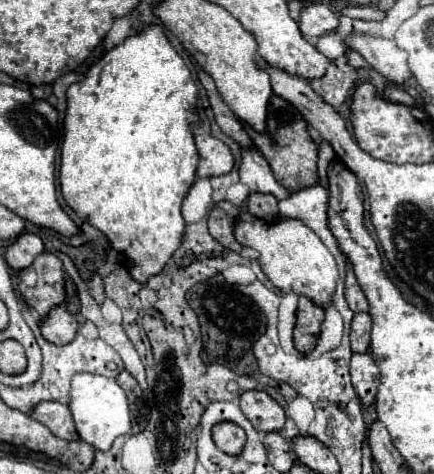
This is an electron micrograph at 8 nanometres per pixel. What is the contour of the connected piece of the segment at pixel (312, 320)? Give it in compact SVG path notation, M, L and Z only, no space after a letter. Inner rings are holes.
M300 297L298 313L296 313L296 329L294 329L294 347L308 355L318 341L320 335L320 323L324 321L324 309L316 303L312 303L308 297Z

